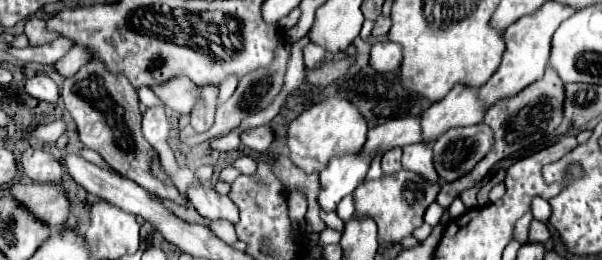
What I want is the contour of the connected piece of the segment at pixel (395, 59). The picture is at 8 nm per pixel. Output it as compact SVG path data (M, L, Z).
M380 41L374 43L370 49L370 67L376 73L388 73L388 71L396 71L400 67L402 55L400 55L400 47L392 41Z

